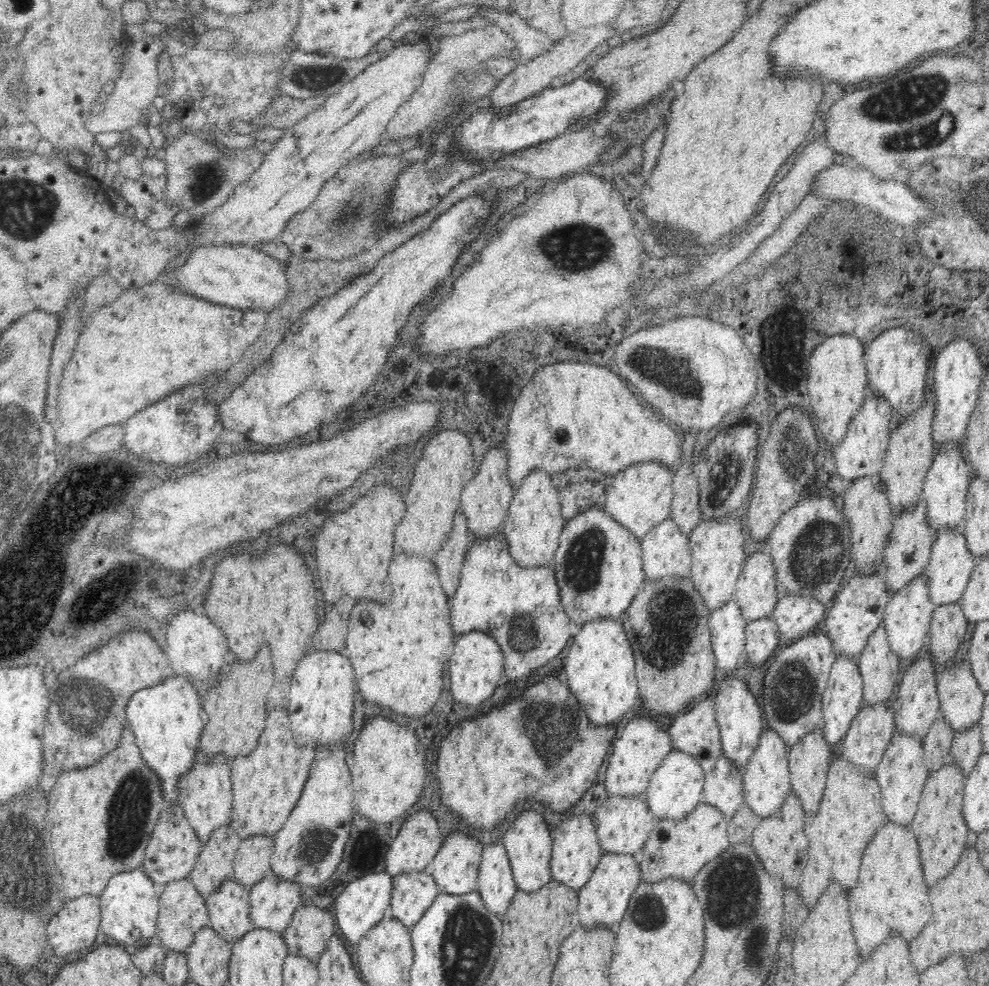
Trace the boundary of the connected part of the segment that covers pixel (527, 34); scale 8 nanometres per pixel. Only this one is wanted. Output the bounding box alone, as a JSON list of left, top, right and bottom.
[479,7,553,61]

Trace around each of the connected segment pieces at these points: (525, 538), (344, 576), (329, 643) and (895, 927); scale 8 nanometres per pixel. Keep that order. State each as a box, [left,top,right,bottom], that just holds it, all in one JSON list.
[[501,470,567,568],[316,484,404,604],[314,602,348,652],[848,822,932,958]]

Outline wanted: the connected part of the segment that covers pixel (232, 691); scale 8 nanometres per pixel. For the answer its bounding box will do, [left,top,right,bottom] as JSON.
[199,650,274,764]

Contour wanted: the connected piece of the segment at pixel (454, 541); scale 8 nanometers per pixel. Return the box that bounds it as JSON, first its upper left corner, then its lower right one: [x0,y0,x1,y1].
[436,508,470,598]

